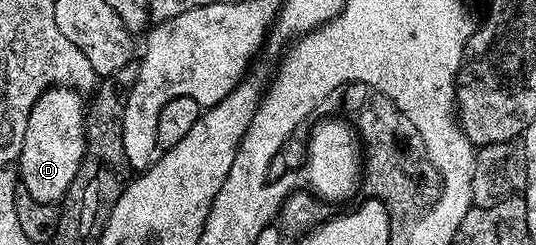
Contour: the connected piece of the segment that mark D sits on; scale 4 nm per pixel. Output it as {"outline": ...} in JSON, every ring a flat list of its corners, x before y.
{"outline":[[51,87,32,105,24,145,16,164,20,186,36,201,57,204,72,185,86,152,86,109,83,96,70,87]]}

